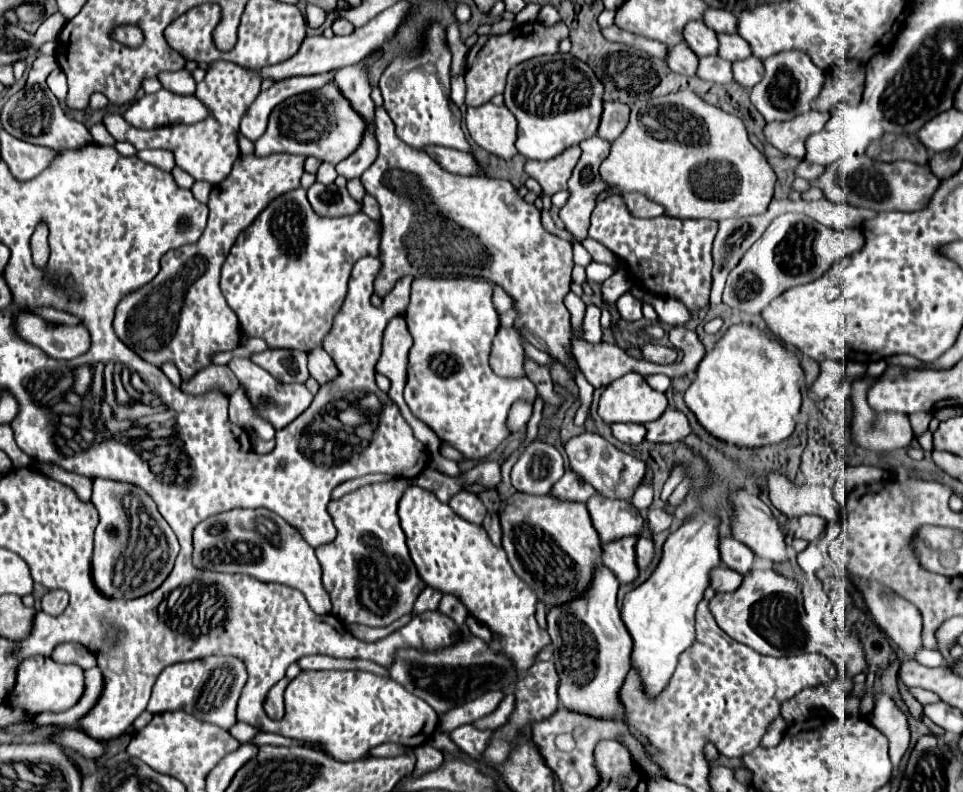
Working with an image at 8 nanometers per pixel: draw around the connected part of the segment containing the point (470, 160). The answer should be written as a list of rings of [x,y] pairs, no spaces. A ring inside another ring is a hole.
[[[427,146],[425,148],[427,154],[433,156],[433,160],[453,172],[453,174],[465,174],[465,176],[471,176],[471,174],[477,174],[479,172],[479,164],[477,160],[467,154],[467,152],[459,152],[459,150],[453,150],[453,148],[445,148],[445,146]]]

